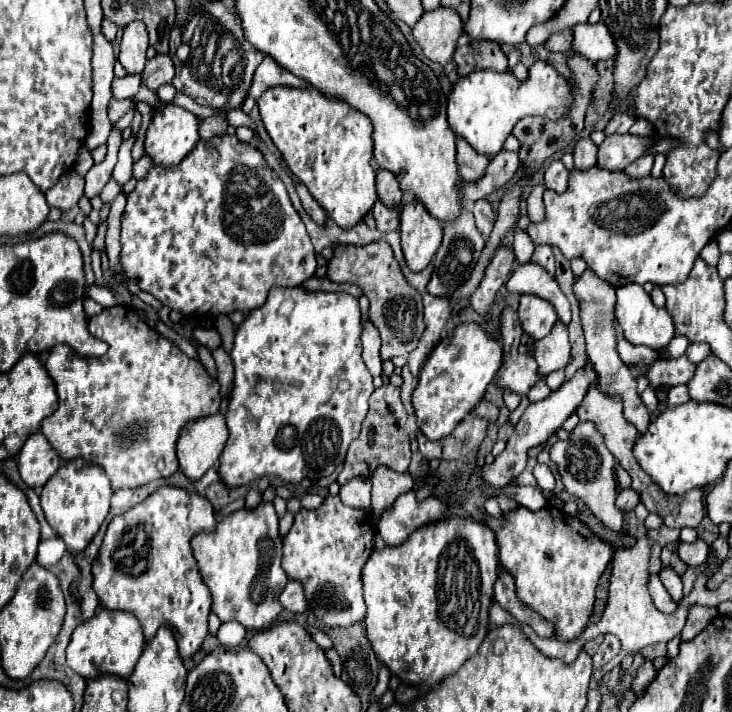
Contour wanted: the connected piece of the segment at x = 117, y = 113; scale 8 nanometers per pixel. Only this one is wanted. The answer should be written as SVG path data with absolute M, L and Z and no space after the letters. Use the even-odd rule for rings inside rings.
M127 98L123 100L111 99L109 103L109 119L115 123L119 117L123 117L130 109L136 109L137 102Z

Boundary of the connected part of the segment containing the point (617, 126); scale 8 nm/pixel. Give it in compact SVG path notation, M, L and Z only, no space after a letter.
M617 111L613 117L611 117L611 121L607 123L607 127L605 127L605 133L627 133L629 131L629 127L633 125L633 115L629 115L629 113L625 113L625 111Z

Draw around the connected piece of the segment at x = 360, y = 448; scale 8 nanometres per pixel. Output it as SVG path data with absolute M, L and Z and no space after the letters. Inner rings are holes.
M383 383L369 399L369 411L363 421L363 429L359 437L349 445L345 467L339 473L339 483L347 483L355 477L367 479L379 465L387 465L399 473L407 471L411 461L411 447L409 447L409 435L405 431L407 423L407 409L401 401L401 387L395 387L391 383Z

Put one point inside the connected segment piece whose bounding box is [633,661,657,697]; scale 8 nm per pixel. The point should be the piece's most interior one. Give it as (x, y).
(646, 674)

